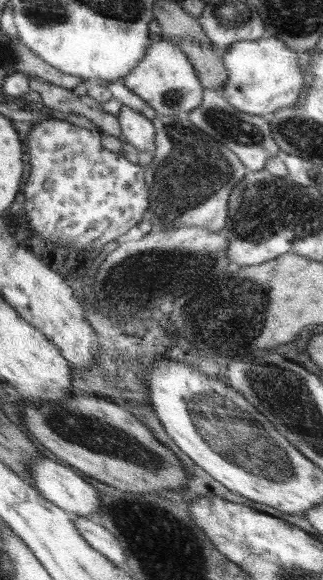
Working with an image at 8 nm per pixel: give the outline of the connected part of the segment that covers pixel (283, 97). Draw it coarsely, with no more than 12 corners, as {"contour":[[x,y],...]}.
{"contour":[[277,38],[222,58],[231,106],[257,116],[297,103],[303,55]]}

